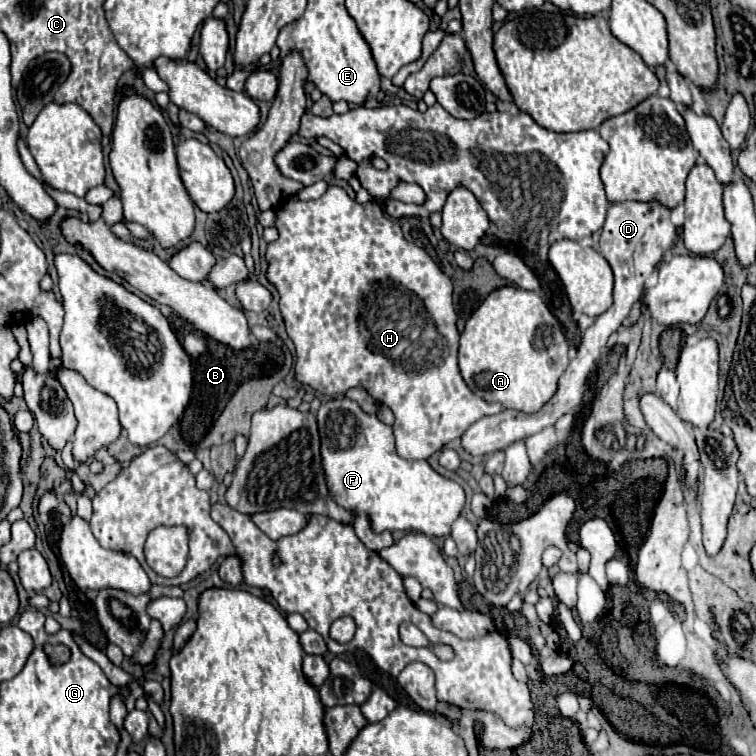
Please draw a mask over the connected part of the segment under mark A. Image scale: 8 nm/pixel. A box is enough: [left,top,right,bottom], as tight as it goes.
[458,286,570,414]

